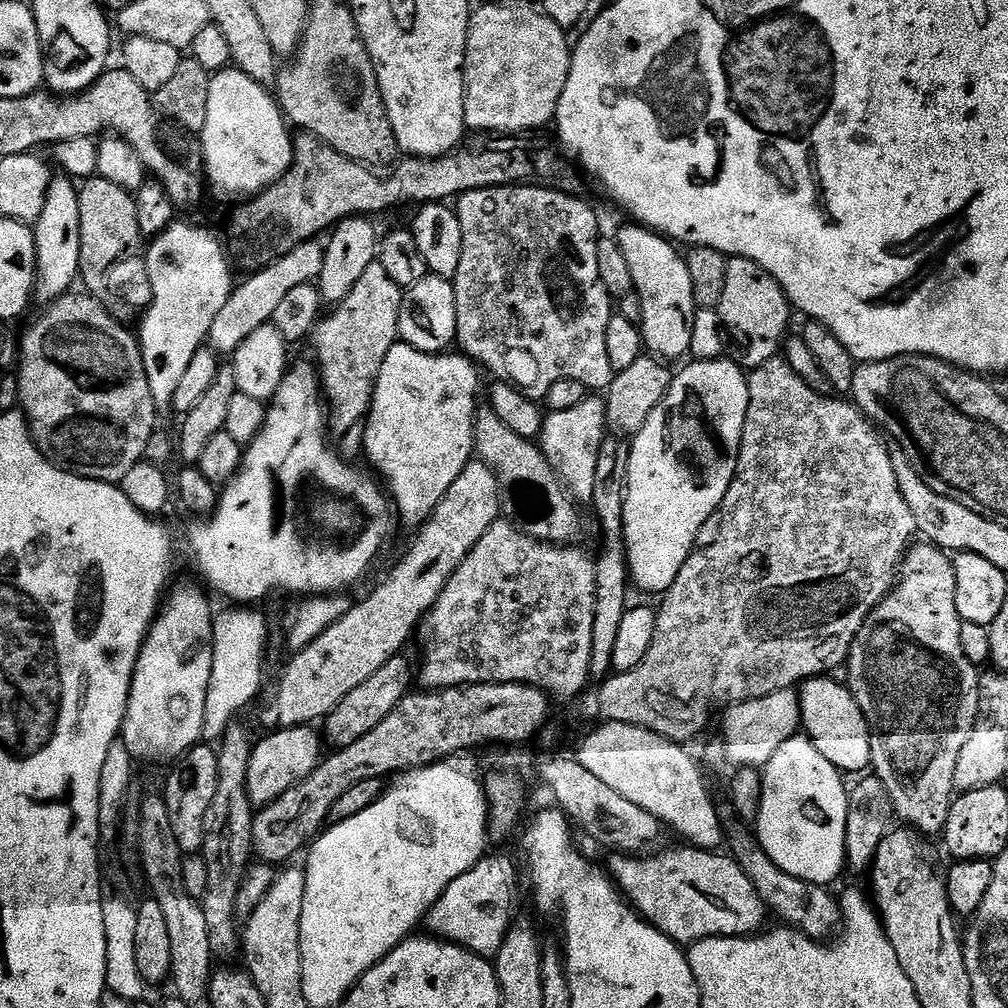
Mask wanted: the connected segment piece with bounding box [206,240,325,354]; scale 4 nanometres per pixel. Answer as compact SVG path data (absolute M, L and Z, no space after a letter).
M308 240L290 250L290 254L275 260L270 266L244 278L248 280L242 281L241 284L239 281L233 287L230 298L226 298L226 306L222 306L222 310L218 310L218 314L214 317L206 341L207 347L217 354L236 352L238 346L242 346L242 342L246 342L246 338L254 334L254 330L271 321L274 310L278 310L278 305L286 298L288 291L295 290L297 286L303 284L319 281L324 265L324 249L323 243Z

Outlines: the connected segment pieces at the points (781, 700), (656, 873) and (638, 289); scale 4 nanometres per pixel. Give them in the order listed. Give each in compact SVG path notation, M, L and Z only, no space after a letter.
M796 688L778 690L762 698L733 704L723 713L724 733L722 739L728 750L727 763L740 768L763 769L765 764L774 758L778 746L791 736L797 735L800 723L800 697Z
M691 846L683 847L672 848L669 852L660 852L657 856L652 856L653 854L612 854L609 855L608 864L606 863L606 871L612 877L613 884L622 893L624 899L635 908L637 914L648 921L648 923L653 924L662 934L670 937L675 944L691 946L697 944L700 940L709 940L710 938L718 938L719 936L730 936L733 938L755 937L765 927L763 924L764 916L766 917L766 909L762 898L758 894L758 890L754 890L754 882L750 882L750 878L746 878L746 870L742 870L740 863L737 860L733 860L731 855L723 854L724 856L719 856L721 853L716 850L708 851Z
M643 226L631 227L621 230L618 242L622 246L622 255L630 265L634 294L642 302L642 322L639 326L644 347L665 362L673 362L679 356L687 357L692 350L694 318L698 311L688 261L676 253L677 245L659 232Z

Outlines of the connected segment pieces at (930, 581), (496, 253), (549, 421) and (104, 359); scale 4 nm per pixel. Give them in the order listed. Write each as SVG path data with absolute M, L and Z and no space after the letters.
M916 542L909 547L904 554L904 563L900 565L900 575L895 589L889 592L888 597L868 615L862 630L858 630L852 643L852 649L848 651L846 665L849 670L846 686L858 702L870 730L870 754L872 755L870 768L880 779L882 786L886 786L886 794L890 794L895 819L897 821L905 820L908 823L905 825L909 829L915 830L925 837L939 837L946 826L946 818L950 814L950 806L956 792L954 769L958 766L962 746L966 746L978 718L981 677L977 665L972 664L970 658L966 658L966 654L962 654L962 621L958 614L958 606L954 606L954 566L952 565L952 556L949 553L927 542Z
M531 183L502 184L495 188L479 188L465 192L455 201L454 211L462 226L462 258L458 261L458 274L452 285L456 303L456 338L459 351L475 362L485 373L493 372L497 381L514 386L526 398L543 401L546 390L561 378L574 378L589 390L606 390L612 384L613 370L610 358L606 358L606 326L614 315L614 300L606 286L602 286L598 274L598 246L602 239L596 212L576 194L557 192L547 186L533 186Z
M589 394L571 410L548 412L544 418L544 428L538 437L540 451L544 453L553 470L560 475L564 487L577 502L588 502L592 499L598 450L602 450L602 442L609 431L604 400L596 396L599 395Z
M69 294L58 298L53 304L47 305L43 309L44 312L28 329L21 335L18 340L18 377L20 381L20 397L19 407L24 413L24 419L28 422L28 428L32 431L32 440L38 446L38 450L44 457L61 468L63 472L73 472L75 476L81 476L87 480L101 480L107 484L119 485L122 478L126 478L126 474L130 474L130 470L136 464L144 460L144 451L146 450L146 442L150 442L150 434L157 431L156 415L158 409L154 398L150 394L150 382L146 378L146 370L144 369L144 359L140 353L140 346L135 335L132 336L127 327L116 320L111 314L95 300L93 296L87 294Z

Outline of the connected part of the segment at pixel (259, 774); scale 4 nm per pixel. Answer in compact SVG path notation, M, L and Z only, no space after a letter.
M312 726L280 728L268 734L265 740L257 739L250 754L250 770L246 774L248 797L252 805L257 809L264 808L286 794L286 790L298 786L298 782L310 778L322 759L320 744L322 745L321 733Z

